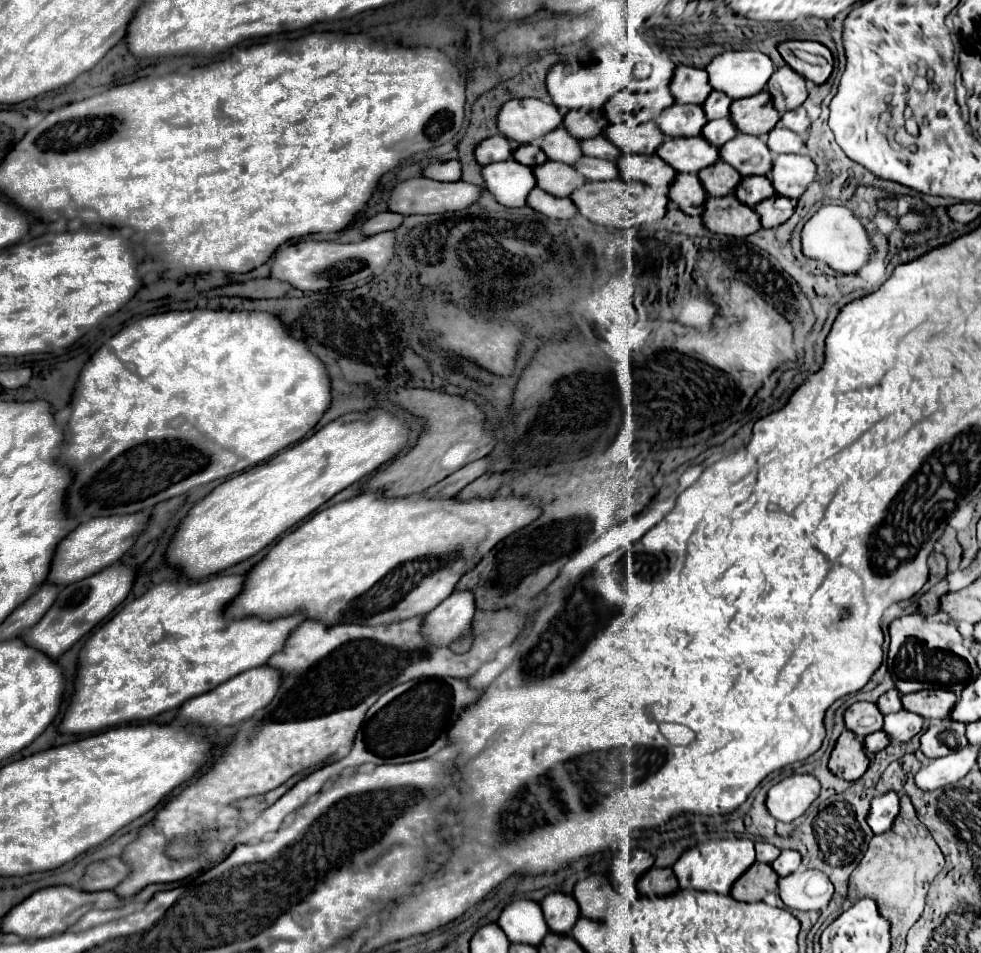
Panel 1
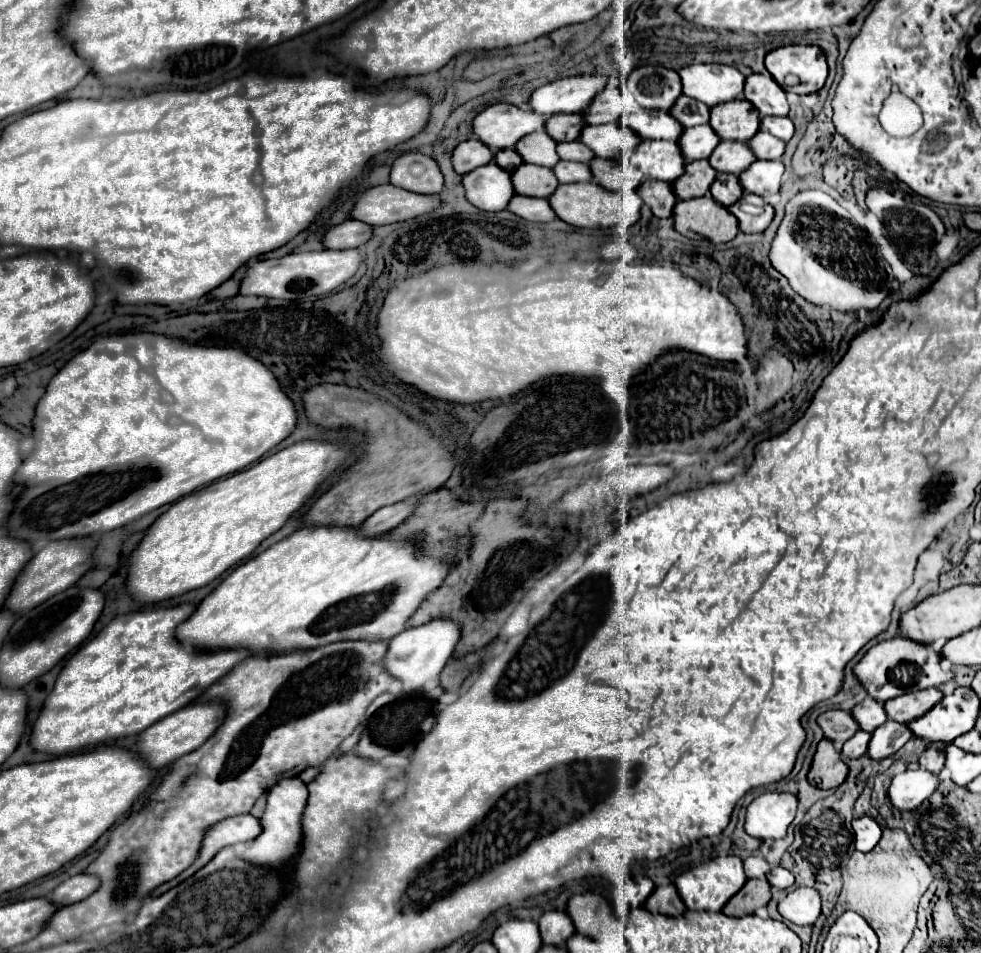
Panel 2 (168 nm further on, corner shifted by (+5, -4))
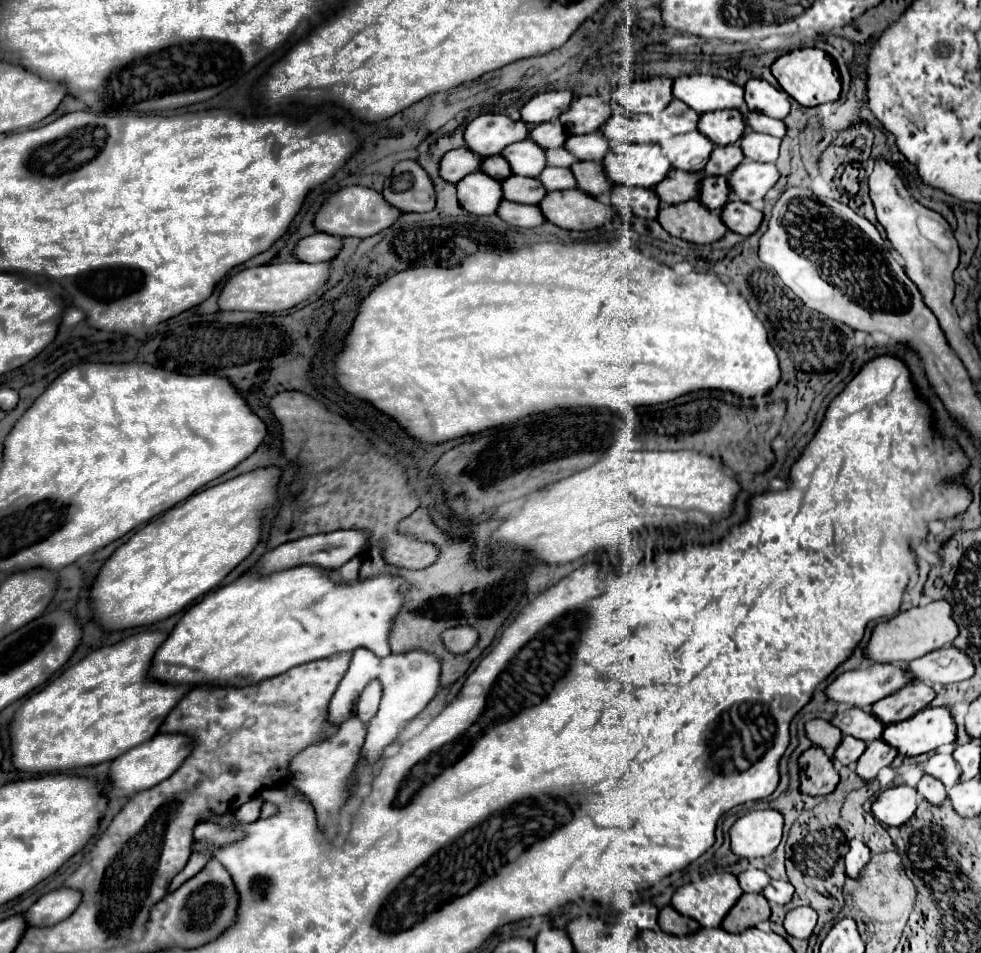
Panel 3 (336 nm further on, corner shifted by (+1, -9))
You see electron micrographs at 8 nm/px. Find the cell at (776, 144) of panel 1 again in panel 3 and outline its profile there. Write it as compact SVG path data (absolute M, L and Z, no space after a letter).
M747 128L747 132L741 136L739 146L745 154L747 160L755 162L775 162L779 154L779 142L775 136L769 134L759 134Z

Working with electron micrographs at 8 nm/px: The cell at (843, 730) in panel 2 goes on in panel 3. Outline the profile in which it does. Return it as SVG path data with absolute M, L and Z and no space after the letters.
M821 718L805 722L805 736L815 746L823 748L829 756L837 748L837 744L841 742L841 732L837 732L837 728L833 728L833 724L829 724L827 720L821 720Z

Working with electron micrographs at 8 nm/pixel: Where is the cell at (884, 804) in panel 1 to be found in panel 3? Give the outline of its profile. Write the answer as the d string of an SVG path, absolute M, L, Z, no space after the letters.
M853 840L849 846L851 848L849 848L847 856L845 856L845 874L855 880L859 876L859 870L869 862L871 852L861 840Z

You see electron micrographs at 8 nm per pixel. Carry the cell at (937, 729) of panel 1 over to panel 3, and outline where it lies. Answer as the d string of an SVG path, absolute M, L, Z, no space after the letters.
M923 776L921 782L917 784L917 792L933 806L941 806L947 800L945 786L939 780L933 780L931 776Z

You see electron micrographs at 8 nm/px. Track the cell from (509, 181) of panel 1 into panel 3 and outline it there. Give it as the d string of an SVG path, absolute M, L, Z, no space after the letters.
M471 172L461 182L457 182L457 198L463 210L485 216L495 214L501 196L501 184L483 172Z

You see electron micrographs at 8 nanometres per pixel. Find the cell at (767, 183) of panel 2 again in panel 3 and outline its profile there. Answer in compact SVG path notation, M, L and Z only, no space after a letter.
M743 160L729 176L731 192L743 202L763 200L769 188L779 180L779 172L775 164L761 164Z

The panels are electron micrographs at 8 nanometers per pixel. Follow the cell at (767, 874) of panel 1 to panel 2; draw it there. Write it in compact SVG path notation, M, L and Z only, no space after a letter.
M749 879L739 893L735 893L723 907L723 913L729 917L743 917L755 913L757 907L767 905L771 899L771 885L767 879Z

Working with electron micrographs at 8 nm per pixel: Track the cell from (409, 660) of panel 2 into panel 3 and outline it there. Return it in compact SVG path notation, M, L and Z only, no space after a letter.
M355 648L349 664L349 672L343 676L337 692L331 698L329 704L329 714L331 722L343 722L349 718L349 710L353 710L361 690L373 680L379 678L383 684L383 698L379 712L369 720L367 724L367 738L365 744L361 746L361 760L367 764L375 764L383 750L395 742L401 726L409 720L413 720L437 694L439 690L439 674L441 674L441 664L437 664L437 656L429 652L409 652L409 654L389 654L387 658L377 658L373 652L367 648Z

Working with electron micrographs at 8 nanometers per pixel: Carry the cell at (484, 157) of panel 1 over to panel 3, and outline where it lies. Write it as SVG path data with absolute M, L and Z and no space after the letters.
M457 148L457 150L447 152L439 164L441 178L445 182L453 182L453 184L457 184L461 178L465 178L467 174L471 174L475 170L479 170L479 158L473 152L469 152L467 148Z

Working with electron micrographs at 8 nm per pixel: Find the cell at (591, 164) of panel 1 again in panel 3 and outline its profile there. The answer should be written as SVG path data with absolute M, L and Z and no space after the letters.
M545 168L539 176L541 184L545 186L547 192L551 190L567 190L567 188L575 188L577 182L573 180L573 174L569 172L569 168Z

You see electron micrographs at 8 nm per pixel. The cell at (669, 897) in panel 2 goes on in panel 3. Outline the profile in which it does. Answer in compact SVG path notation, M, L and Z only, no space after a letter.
M665 906L665 908L659 912L659 926L661 926L663 932L673 934L673 936L693 934L693 932L697 932L697 930L701 928L695 920L681 916L681 914L675 912L671 906Z

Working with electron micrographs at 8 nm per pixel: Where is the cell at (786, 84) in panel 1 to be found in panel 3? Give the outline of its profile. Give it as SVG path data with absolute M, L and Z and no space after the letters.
M749 80L745 84L745 102L749 110L757 110L765 116L783 120L789 114L789 96L783 90L773 88L765 80Z

